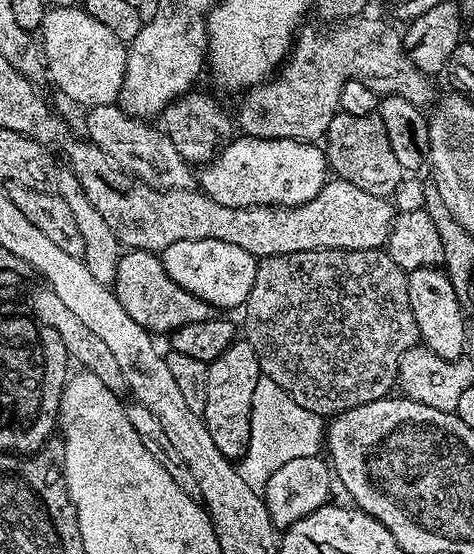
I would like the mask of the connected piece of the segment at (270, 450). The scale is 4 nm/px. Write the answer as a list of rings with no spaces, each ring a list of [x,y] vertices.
[[[261,376],[255,382],[255,398],[251,398],[251,438],[244,456],[239,461],[239,471],[247,486],[264,489],[265,483],[291,458],[316,456],[323,448],[323,420],[311,410],[303,410],[287,390],[275,386],[271,378]]]

